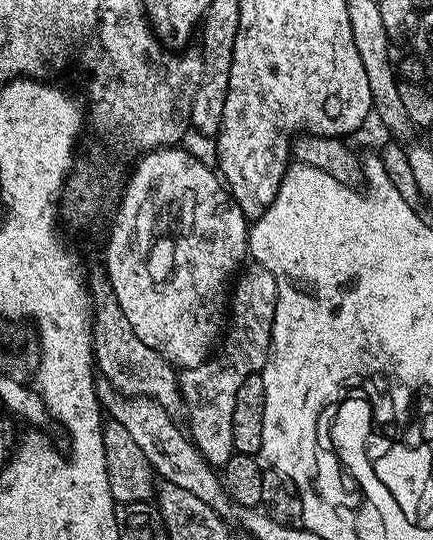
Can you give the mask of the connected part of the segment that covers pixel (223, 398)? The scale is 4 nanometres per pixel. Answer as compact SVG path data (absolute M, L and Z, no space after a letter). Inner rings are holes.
M254 263L251 266L246 274L243 272L237 278L238 286L236 281L228 301L228 328L224 333L226 346L223 347L222 354L219 357L211 356L202 365L197 365L194 369L183 369L180 373L180 395L186 399L186 407L190 411L188 427L192 432L192 440L202 450L202 456L214 467L226 465L228 459L235 454L232 415L237 392L246 376L250 373L261 374L266 359L270 356L270 336L276 324L276 279L272 271L262 265Z

